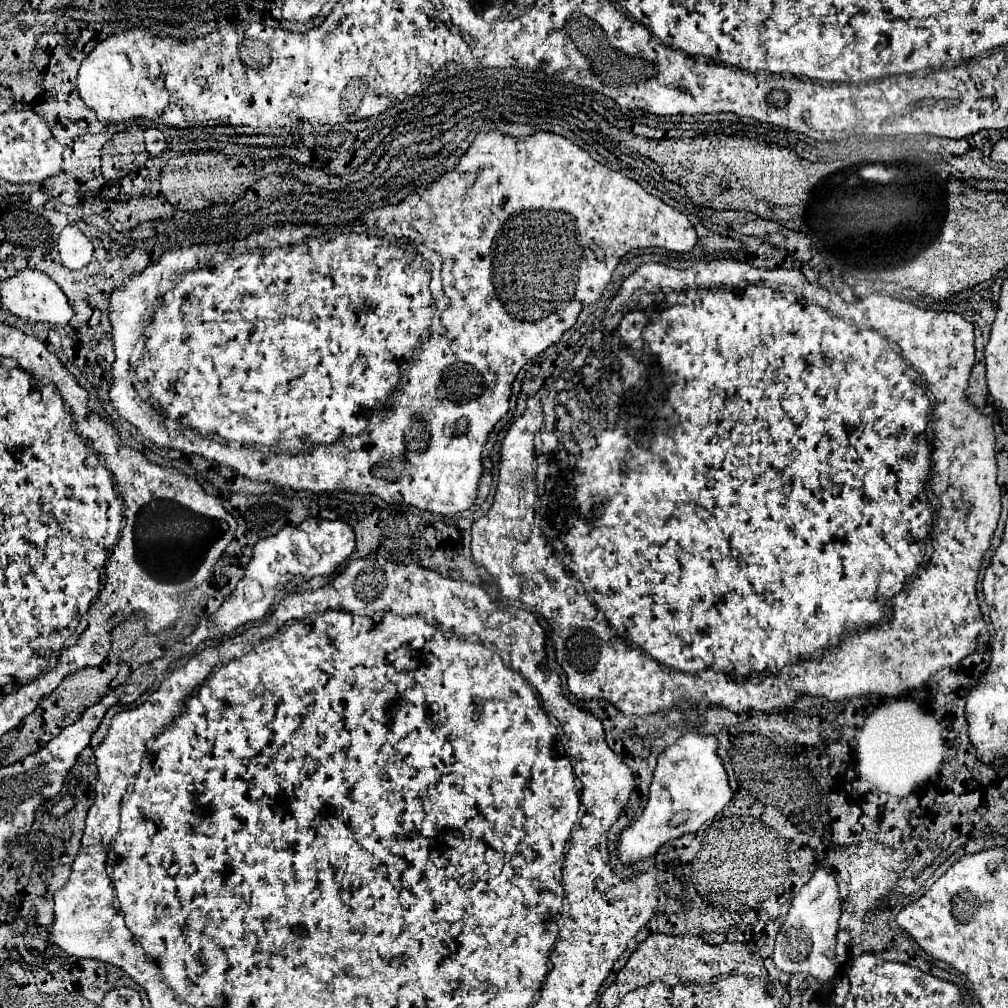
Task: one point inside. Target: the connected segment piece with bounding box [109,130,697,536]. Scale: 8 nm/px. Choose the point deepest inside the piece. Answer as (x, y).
(291, 348)

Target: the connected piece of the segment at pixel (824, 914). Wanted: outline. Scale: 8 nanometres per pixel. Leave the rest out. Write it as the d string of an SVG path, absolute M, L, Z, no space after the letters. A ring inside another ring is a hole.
M817 868L811 880L793 898L787 920L777 934L775 952L773 952L775 966L789 974L807 972L819 978L821 982L829 982L837 974L835 934L837 934L839 916L841 916L841 900L839 900L837 882L825 868Z

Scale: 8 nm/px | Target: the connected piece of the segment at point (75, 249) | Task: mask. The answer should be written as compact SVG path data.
M68 225L59 234L59 254L67 268L78 270L92 260L93 245L77 226Z

